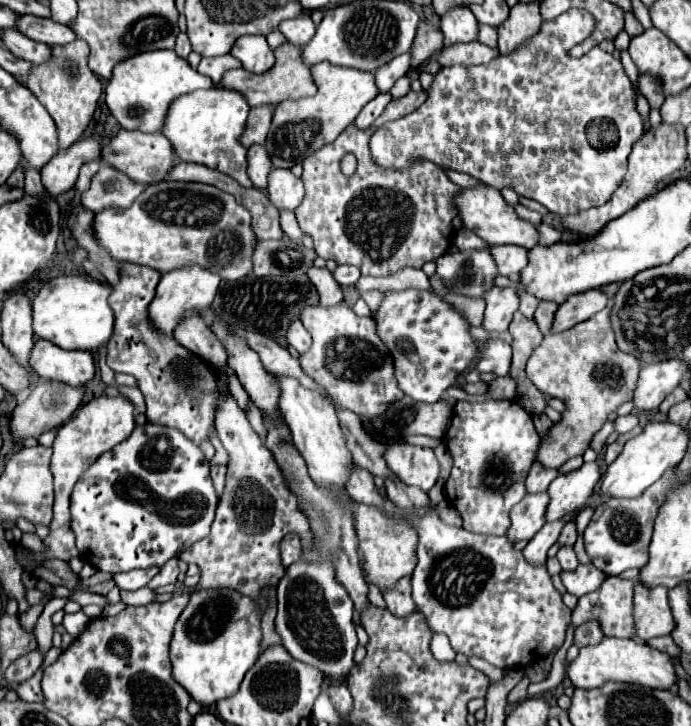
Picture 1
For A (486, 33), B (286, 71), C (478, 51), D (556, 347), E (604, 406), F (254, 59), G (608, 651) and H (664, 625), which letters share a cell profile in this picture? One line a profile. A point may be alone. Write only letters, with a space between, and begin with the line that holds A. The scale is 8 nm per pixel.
A
B
C
D E
F
G
H

